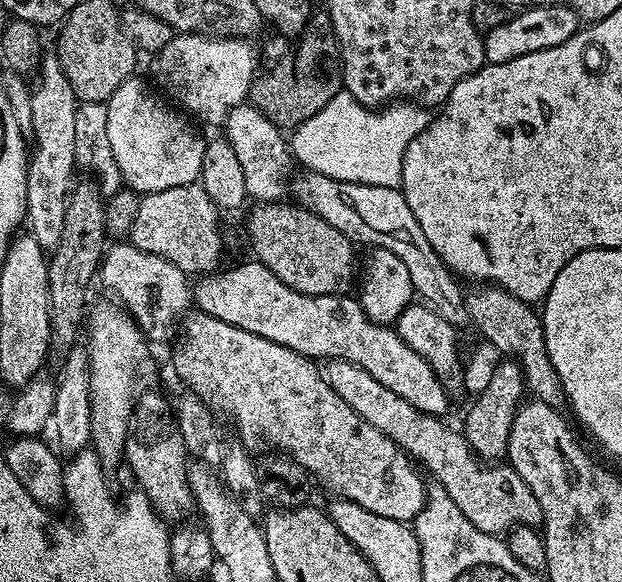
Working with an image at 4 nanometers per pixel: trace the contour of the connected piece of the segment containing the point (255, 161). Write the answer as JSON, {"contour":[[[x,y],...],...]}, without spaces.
{"contour":[[[251,104],[235,106],[233,110],[228,111],[228,116],[224,119],[222,126],[223,129],[228,129],[226,139],[245,174],[247,197],[260,204],[279,203],[283,199],[280,197],[287,190],[289,193],[290,179],[293,177],[292,166],[294,167],[292,151],[280,127],[274,125],[261,110],[254,108]]]}

